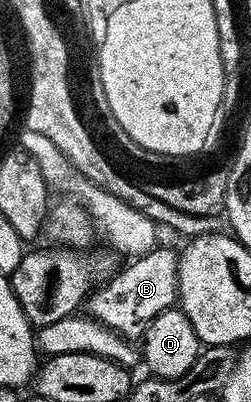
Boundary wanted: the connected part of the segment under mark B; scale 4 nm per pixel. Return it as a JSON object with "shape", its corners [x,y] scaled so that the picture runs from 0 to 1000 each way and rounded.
{"shape":[[[622,614],[570,639],[502,652],[510,659],[470,672],[438,692],[430,709],[394,729],[367,726],[339,751],[339,769],[418,813],[510,843],[566,841],[570,828],[641,784],[641,774],[685,766],[701,756],[713,709],[705,706],[705,664],[713,644],[701,622]]]}

